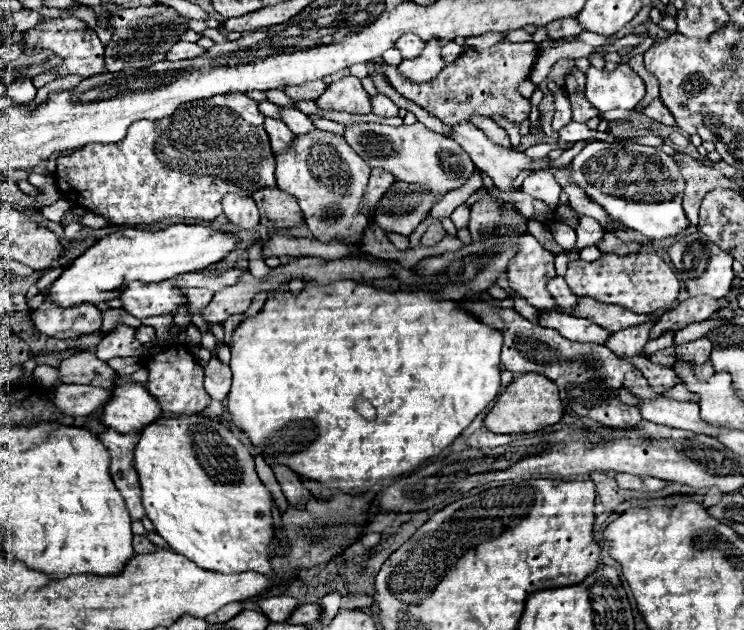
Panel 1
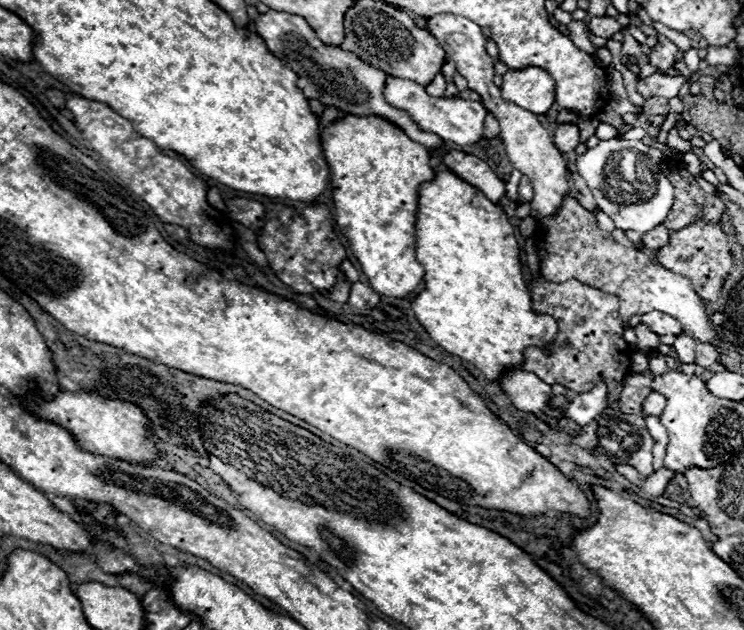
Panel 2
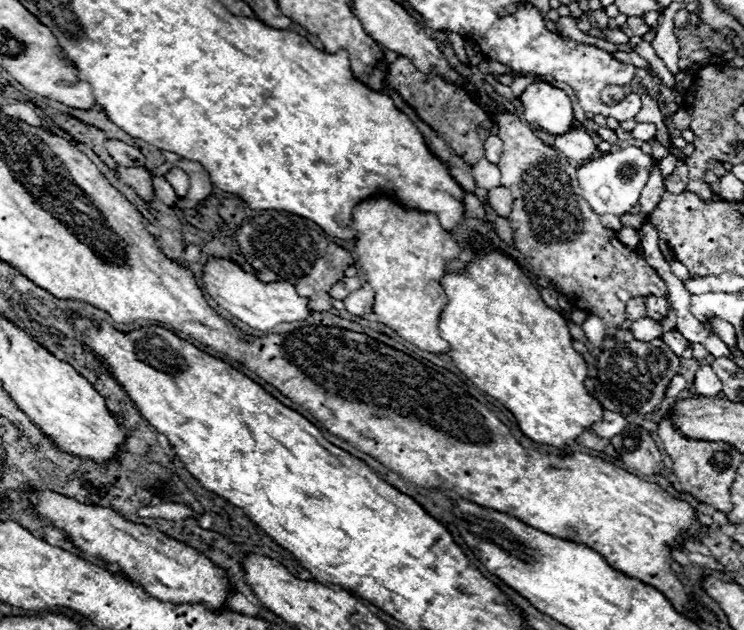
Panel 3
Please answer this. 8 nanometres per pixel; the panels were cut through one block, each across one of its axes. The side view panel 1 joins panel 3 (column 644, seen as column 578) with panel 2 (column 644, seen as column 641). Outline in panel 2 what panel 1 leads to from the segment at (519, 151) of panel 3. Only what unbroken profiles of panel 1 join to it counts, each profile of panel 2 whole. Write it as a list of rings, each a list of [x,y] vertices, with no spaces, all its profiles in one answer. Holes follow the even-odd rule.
[[[564,196],[560,210],[546,220],[536,222],[534,242],[540,258],[540,274],[544,280],[560,284],[566,280],[580,280],[592,288],[598,288],[620,298],[620,320],[628,322],[636,314],[646,314],[658,310],[676,318],[682,328],[694,336],[698,342],[710,342],[714,348],[720,348],[720,338],[710,326],[710,316],[704,308],[702,298],[686,280],[686,276],[662,268],[658,262],[650,260],[642,250],[628,248],[618,244],[610,232],[598,228],[596,216],[584,210],[576,198]]]

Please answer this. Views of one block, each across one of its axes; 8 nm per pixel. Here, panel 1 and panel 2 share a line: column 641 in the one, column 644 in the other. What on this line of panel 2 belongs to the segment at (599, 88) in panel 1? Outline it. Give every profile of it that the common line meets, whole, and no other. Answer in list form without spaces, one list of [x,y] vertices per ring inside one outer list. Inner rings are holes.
[[[656,72],[656,74],[648,76],[648,78],[638,78],[636,90],[644,100],[654,98],[654,96],[674,98],[674,96],[678,96],[684,82],[686,82],[686,78],[680,76],[680,74],[678,76],[668,76],[668,74]]]

